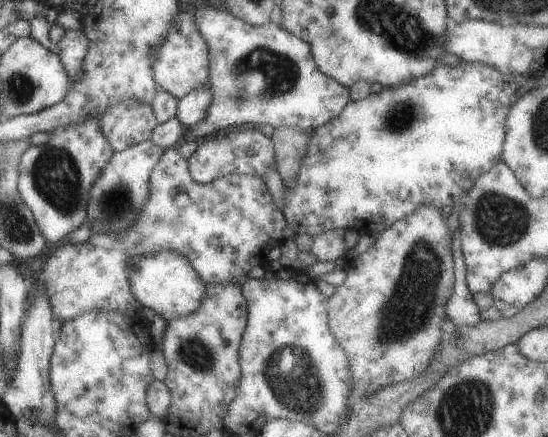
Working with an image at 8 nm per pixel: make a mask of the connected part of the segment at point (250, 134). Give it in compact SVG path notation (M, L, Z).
M237 129L225 135L209 136L197 142L197 147L186 159L189 177L204 184L216 177L227 174L241 174L261 177L273 165L274 149L271 138L265 137L256 129Z

